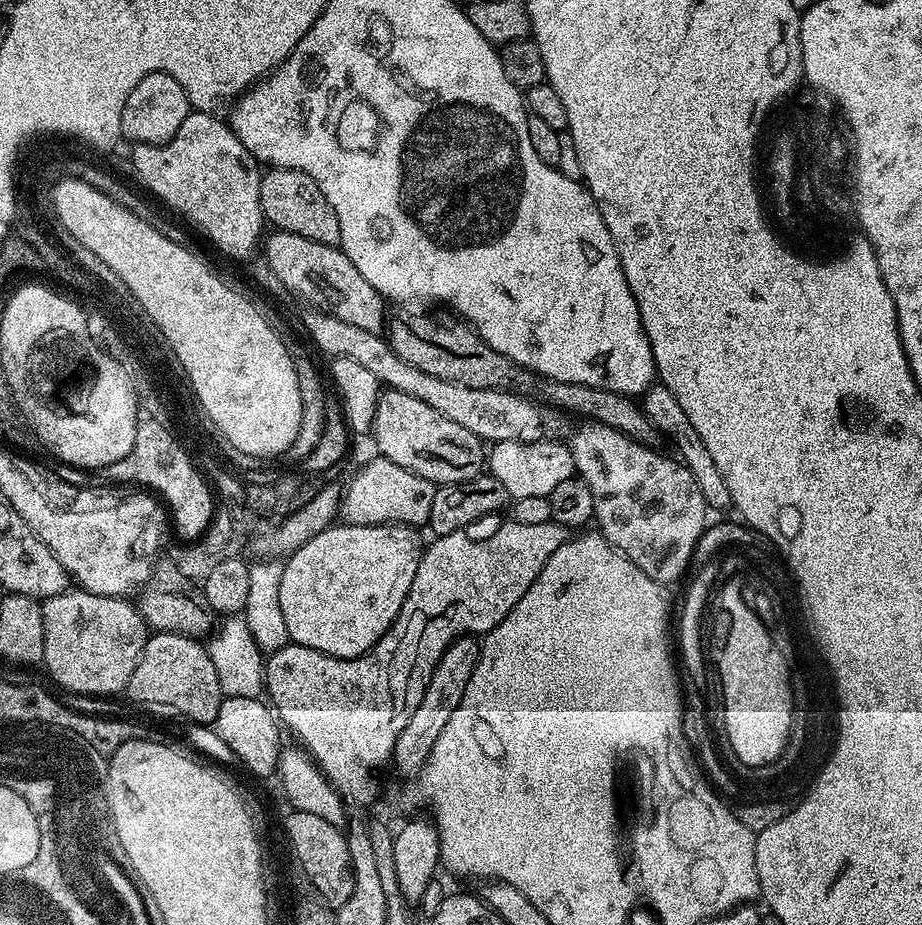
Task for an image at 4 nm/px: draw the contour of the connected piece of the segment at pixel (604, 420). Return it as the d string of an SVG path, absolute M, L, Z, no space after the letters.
M396 312L387 317L386 320L386 339L388 345L394 350L394 354L398 354L398 358L402 358L406 362L410 362L410 366L416 366L418 370L422 370L426 374L432 374L434 378L444 378L455 384L462 386L474 386L475 388L494 388L497 390L519 390L524 394L533 394L537 392L541 396L541 401L549 400L556 407L566 408L570 412L574 412L578 416L588 422L595 422L602 426L610 426L614 430L618 430L622 434L626 434L632 440L638 441L639 444L649 446L655 445L658 440L658 433L652 427L652 423L643 407L633 397L623 396L617 392L604 390L602 388L591 388L585 384L578 382L558 382L557 380L549 380L545 377L538 376L534 372L521 368L519 364L512 360L507 360L502 354L498 354L498 350L494 350L490 345L478 335L475 328L471 326L463 326L464 328L443 328L440 324L435 324L428 316L415 316L412 312Z

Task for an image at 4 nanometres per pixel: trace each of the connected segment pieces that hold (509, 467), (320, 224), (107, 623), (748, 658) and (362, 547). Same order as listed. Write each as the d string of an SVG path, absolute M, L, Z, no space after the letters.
M551 438L540 441L512 440L493 443L486 456L486 468L494 478L498 478L498 482L502 482L502 486L506 486L512 500L548 497L550 490L554 490L558 482L564 482L576 471L572 451L568 449L567 443L559 444Z
M269 167L260 178L260 209L264 212L265 221L269 225L273 224L271 226L273 229L290 234L302 234L302 238L310 238L314 242L323 244L339 245L340 243L338 214L334 214L328 197L322 194L322 190L318 190L318 182L314 182L314 178L310 178L310 174L302 170Z
M76 586L62 594L54 594L47 597L40 604L40 625L44 631L44 656L42 666L45 670L57 680L64 688L69 688L72 692L85 692L88 696L108 696L111 692L123 693L128 686L128 679L134 670L134 666L138 662L138 658L144 649L146 639L146 625L143 617L140 616L138 608L125 597L122 596L103 596L102 594L94 594L93 592L85 592L83 588Z
M728 588L724 592L724 604L728 604L728 612L732 612L732 636L728 636L728 652L724 652L724 684L722 693L722 713L725 734L728 735L731 753L747 767L761 767L774 763L788 744L792 722L792 685L789 684L789 670L776 640L764 636L764 628L756 624L756 616L740 604L740 596L736 596L736 588Z
M336 522L314 534L314 538L291 553L283 561L282 580L278 586L278 606L282 608L289 641L343 660L368 652L392 624L398 597L416 573L422 551L420 536L416 532L419 531L407 524Z

